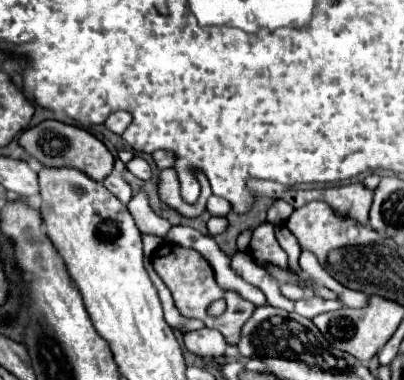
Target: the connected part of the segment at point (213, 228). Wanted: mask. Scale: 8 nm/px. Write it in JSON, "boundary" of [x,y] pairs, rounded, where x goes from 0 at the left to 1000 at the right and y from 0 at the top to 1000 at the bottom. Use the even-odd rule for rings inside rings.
{"boundary":[[[525,571],[515,582],[515,613],[520,618],[545,618],[564,603],[564,576],[559,571]]]}

